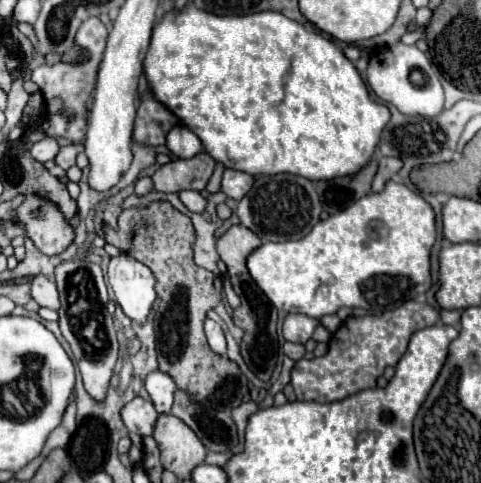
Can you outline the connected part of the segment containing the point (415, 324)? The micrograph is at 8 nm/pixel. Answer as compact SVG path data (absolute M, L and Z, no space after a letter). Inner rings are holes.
M406 302L392 312L380 316L350 316L344 324L332 334L328 342L328 352L314 360L298 360L292 368L292 388L298 400L330 404L344 400L360 390L376 388L376 380L384 374L386 366L396 366L404 356L408 342L414 332L434 326L440 322L440 312L426 302Z

